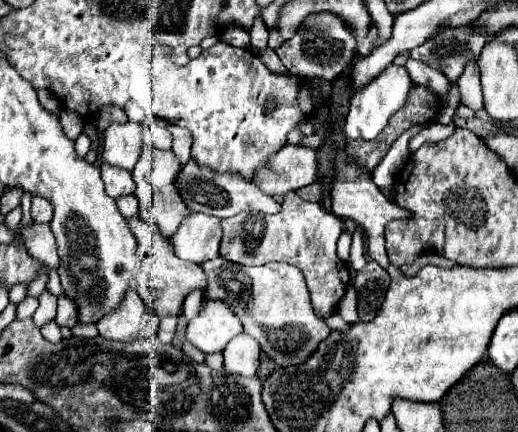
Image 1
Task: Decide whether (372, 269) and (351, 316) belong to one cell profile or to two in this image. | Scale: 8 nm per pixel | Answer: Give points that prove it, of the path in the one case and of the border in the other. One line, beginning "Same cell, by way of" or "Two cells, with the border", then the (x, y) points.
Two cells, with the border (351, 283), (357, 295), (357, 308), (359, 318), (361, 320)

